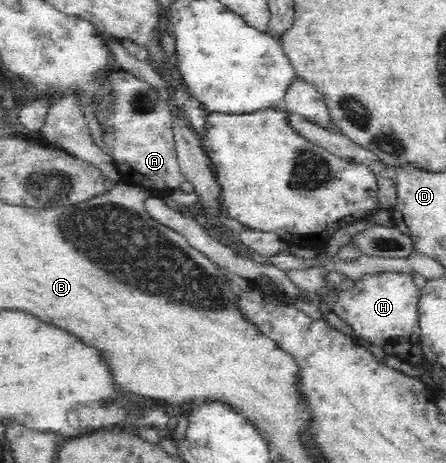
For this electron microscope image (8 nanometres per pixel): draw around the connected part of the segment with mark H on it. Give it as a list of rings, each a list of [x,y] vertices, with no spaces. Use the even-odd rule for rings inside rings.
[[[381,272],[366,275],[357,281],[353,290],[342,290],[332,311],[352,330],[352,334],[367,344],[380,346],[383,352],[421,366],[426,364],[420,347],[421,328],[418,305],[421,290],[411,274],[401,272]]]

